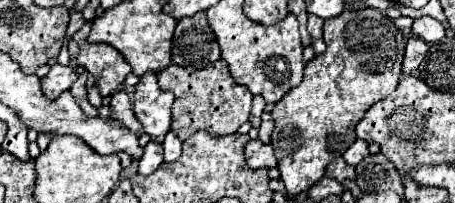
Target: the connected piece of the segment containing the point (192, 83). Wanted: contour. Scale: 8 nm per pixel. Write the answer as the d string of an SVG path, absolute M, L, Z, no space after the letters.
M222 58L202 70L172 64L168 70L162 70L158 74L158 86L164 92L172 92L176 96L172 104L172 132L182 142L186 142L198 130L206 130L208 134L214 134L214 136L236 134L236 130L244 122L248 122L252 94L246 86L240 86L234 82Z

